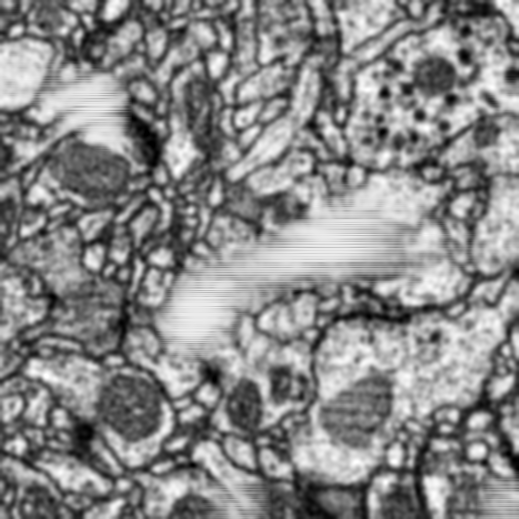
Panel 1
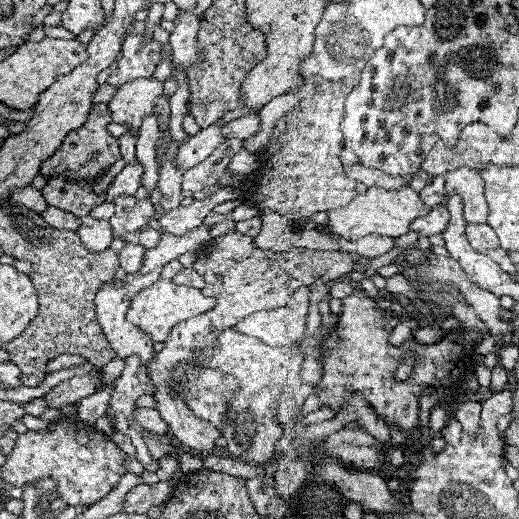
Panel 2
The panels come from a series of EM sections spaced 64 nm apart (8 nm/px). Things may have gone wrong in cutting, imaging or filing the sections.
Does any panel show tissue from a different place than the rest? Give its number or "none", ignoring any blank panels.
none

